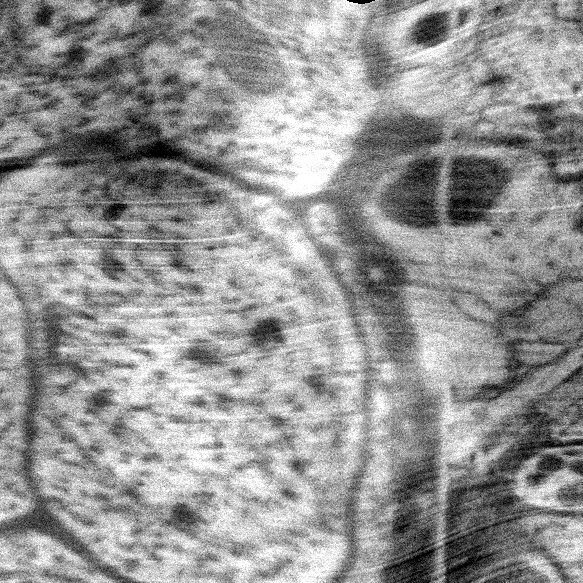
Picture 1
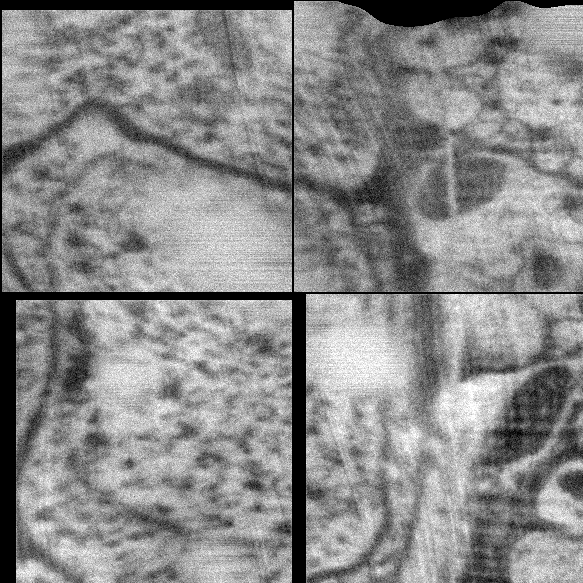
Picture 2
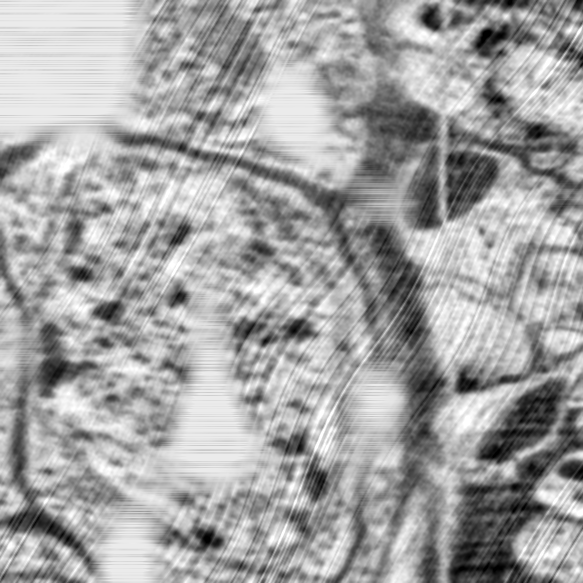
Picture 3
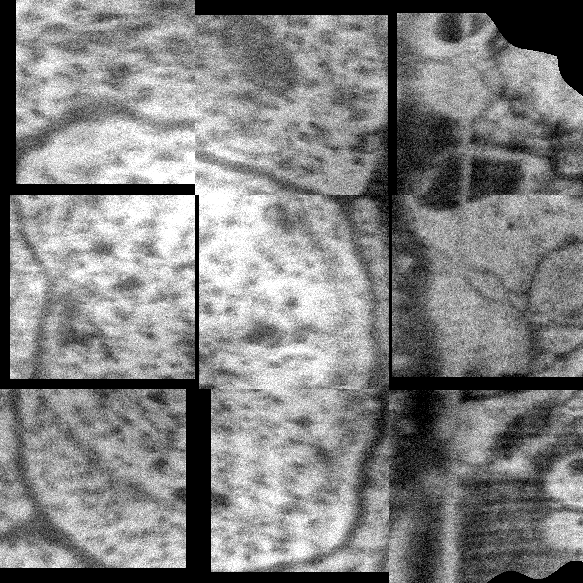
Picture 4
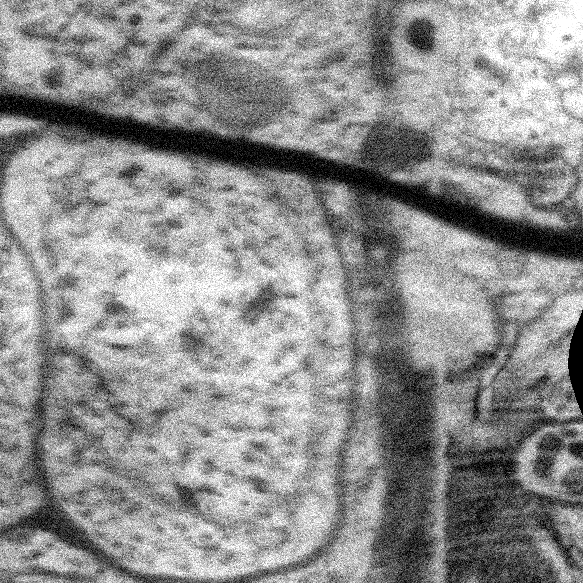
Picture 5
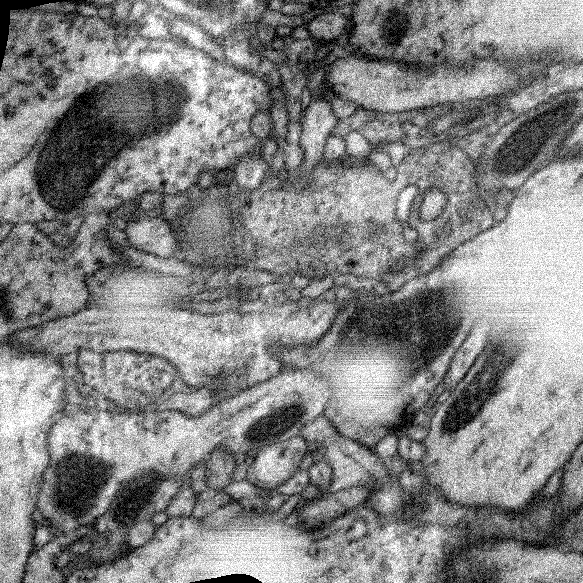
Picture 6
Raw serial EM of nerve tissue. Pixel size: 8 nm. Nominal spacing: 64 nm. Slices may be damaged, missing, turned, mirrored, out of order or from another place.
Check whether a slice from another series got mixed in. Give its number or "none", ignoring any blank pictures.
6

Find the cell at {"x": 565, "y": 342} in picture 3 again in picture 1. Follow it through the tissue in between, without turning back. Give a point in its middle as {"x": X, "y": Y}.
{"x": 540, "y": 354}

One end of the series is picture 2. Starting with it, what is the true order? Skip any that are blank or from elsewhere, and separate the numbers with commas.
2, 3, 4, 1, 5

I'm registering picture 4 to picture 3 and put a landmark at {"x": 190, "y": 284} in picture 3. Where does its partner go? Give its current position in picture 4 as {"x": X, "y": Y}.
{"x": 209, "y": 281}

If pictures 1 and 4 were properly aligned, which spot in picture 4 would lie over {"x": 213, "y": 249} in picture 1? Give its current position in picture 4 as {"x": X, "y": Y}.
{"x": 242, "y": 239}

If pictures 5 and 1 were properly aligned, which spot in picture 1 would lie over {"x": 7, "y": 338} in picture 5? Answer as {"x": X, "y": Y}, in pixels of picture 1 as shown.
{"x": 0, "y": 360}

